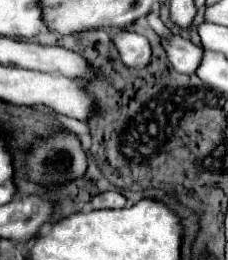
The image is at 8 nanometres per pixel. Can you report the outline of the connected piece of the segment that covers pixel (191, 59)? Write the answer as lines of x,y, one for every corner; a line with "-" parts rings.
174,35
170,41
162,41
164,49
166,49
166,55
168,55
168,61
172,63
172,67
176,71
196,71
200,61
202,61
202,53
204,49
194,45
194,43
188,43
188,39
180,37
180,35

